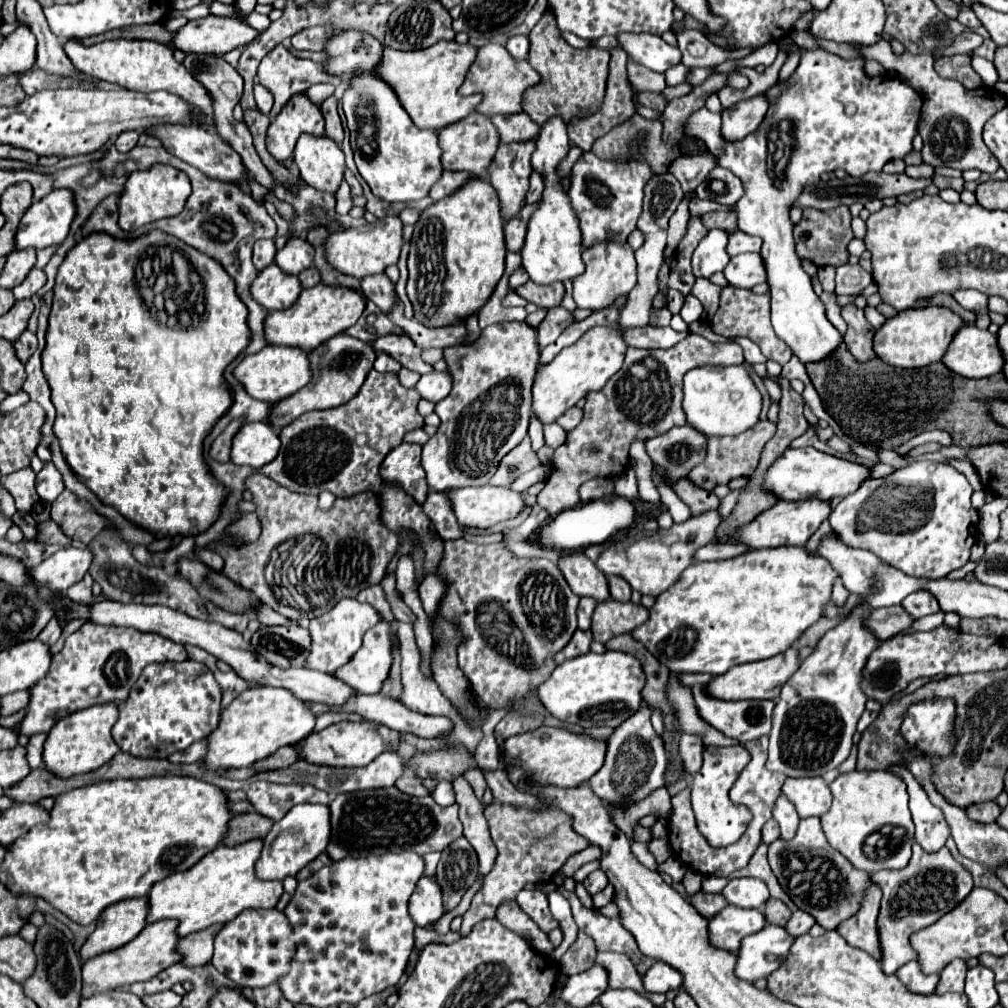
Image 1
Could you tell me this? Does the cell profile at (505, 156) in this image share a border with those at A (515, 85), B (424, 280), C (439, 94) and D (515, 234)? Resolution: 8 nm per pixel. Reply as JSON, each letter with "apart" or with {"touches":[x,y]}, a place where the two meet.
{"A":"apart","B":{"touches":[497,196]},"C":"apart","D":{"touches":[517,213]}}

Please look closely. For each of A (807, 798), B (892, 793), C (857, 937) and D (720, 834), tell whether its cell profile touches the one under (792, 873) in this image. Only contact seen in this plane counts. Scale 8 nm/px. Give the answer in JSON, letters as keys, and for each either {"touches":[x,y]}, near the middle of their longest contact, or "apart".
{"A":{"touches":[810,816]},"B":{"touches":[839,851]},"C":{"touches":[859,907]},"D":"apart"}

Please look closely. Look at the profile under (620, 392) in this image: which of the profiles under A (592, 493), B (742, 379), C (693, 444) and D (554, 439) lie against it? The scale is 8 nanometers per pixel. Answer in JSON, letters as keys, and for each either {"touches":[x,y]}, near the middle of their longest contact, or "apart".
{"A":{"touches":[586,481]},"B":{"touches":[694,368]},"C":{"touches":[665,431]},"D":{"touches":[564,442]}}

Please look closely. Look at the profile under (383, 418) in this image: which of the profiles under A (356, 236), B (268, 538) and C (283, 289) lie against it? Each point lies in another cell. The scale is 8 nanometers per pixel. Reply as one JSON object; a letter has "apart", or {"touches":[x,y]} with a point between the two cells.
{"A":"apart","B":{"touches":[285,486]},"C":"apart"}

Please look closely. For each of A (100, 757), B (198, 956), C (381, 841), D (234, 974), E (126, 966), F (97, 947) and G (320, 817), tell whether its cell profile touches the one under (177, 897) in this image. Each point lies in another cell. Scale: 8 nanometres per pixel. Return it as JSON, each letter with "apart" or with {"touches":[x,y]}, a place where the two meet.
{"A":"apart","B":{"touches":[200,930]},"C":"apart","D":{"touches":[248,908]},"E":{"touches":[167,919]},"F":{"touches":[147,909]},"G":{"touches":[254,868]}}

